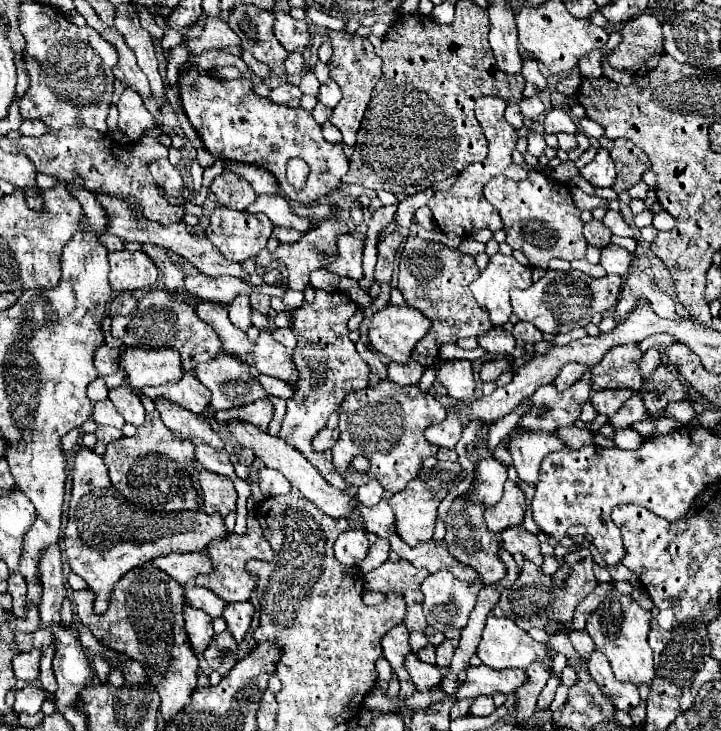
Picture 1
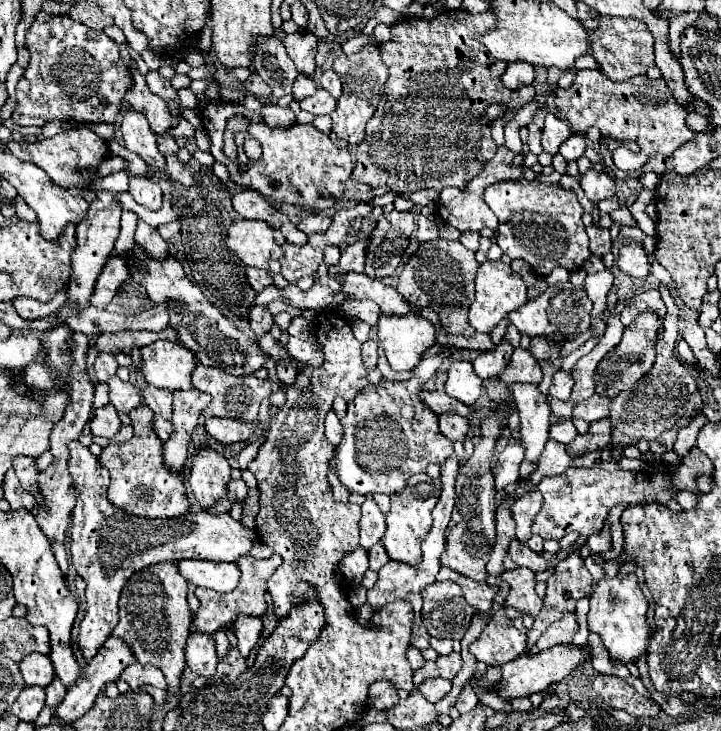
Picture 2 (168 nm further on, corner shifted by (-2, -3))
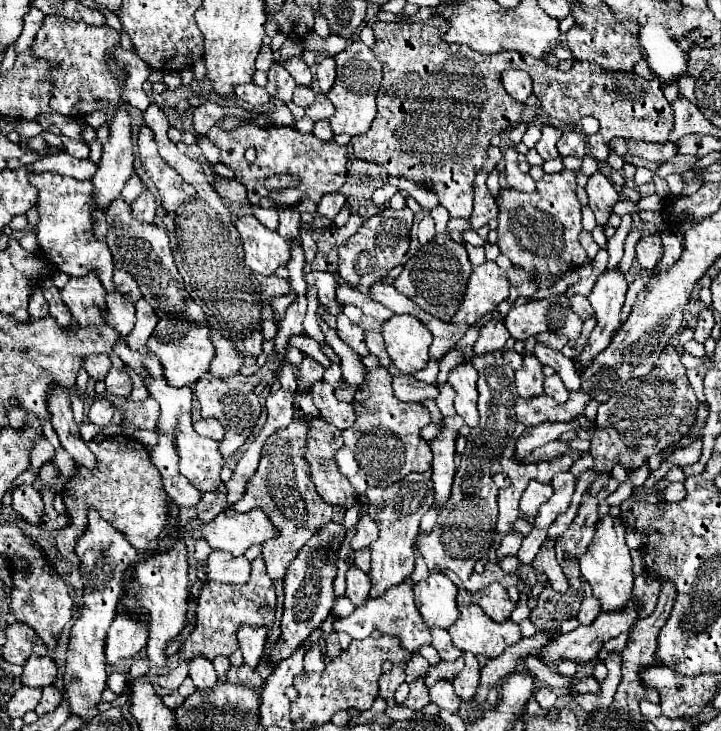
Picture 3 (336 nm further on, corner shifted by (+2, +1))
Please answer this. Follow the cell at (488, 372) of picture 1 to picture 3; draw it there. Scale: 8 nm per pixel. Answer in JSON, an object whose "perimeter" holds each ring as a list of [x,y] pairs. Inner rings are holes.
{"perimeter":[[[488,321],[482,331],[480,331],[480,339],[476,341],[476,345],[472,347],[472,353],[476,357],[482,357],[486,353],[494,353],[506,347],[506,341],[510,339],[510,333],[506,329],[506,325],[502,321]]]}

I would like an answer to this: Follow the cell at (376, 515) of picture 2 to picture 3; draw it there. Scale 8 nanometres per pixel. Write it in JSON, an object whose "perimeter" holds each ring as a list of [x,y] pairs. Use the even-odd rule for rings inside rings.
{"perimeter":[[[362,515],[356,525],[356,533],[350,541],[350,547],[354,551],[358,551],[362,547],[368,547],[376,537],[378,537],[378,525],[374,523],[374,519],[370,515]]]}

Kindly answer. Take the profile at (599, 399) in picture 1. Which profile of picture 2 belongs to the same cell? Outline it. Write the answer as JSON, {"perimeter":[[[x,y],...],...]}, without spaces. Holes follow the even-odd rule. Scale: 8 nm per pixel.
{"perimeter":[[[592,395],[586,401],[578,401],[578,405],[574,405],[574,417],[580,417],[580,419],[592,423],[592,421],[600,421],[600,419],[608,417],[608,409],[610,409],[608,397]]]}

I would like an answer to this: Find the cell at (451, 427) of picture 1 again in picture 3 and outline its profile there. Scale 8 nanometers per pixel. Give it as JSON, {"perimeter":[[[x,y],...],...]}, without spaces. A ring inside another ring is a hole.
{"perimeter":[[[448,383],[440,385],[440,395],[436,399],[436,405],[438,405],[438,409],[444,417],[454,417],[456,415],[452,401],[454,401],[454,389]]]}

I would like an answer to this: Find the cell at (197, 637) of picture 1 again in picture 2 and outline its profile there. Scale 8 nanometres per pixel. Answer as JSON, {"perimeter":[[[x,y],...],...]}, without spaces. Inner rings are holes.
{"perimeter":[[[192,633],[186,643],[186,663],[196,675],[212,679],[218,663],[214,651],[214,637],[206,633]]]}

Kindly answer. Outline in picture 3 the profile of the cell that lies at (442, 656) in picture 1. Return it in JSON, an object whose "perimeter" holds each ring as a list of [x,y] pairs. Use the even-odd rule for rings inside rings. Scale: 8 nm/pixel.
{"perimeter":[[[458,657],[456,661],[440,661],[438,665],[430,665],[426,673],[426,685],[430,687],[434,681],[440,681],[440,679],[452,681],[460,673],[462,667],[464,667],[462,657]]]}

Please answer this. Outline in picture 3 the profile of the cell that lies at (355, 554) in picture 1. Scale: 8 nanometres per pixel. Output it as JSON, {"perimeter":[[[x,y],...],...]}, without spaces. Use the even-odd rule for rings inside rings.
{"perimeter":[[[350,565],[350,569],[346,571],[346,587],[346,597],[358,607],[370,591],[370,577],[356,565]]]}

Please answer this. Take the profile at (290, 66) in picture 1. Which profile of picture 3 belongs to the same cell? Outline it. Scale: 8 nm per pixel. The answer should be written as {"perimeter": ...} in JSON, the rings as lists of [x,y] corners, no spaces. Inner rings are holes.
{"perimeter":[[[296,87],[294,89],[294,103],[296,105],[300,105],[300,107],[308,107],[308,105],[312,105],[312,101],[314,101],[314,97],[316,97],[316,93],[312,91],[312,87]]]}

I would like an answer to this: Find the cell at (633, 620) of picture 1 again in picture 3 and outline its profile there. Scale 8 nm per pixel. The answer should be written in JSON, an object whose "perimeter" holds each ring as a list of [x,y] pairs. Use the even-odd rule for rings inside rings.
{"perimeter":[[[606,515],[596,525],[596,537],[580,561],[580,571],[592,587],[592,597],[596,597],[600,601],[602,613],[622,611],[632,597],[634,575],[632,575],[632,559],[630,559],[628,545],[624,541],[624,533],[626,533],[626,523],[618,517]]]}

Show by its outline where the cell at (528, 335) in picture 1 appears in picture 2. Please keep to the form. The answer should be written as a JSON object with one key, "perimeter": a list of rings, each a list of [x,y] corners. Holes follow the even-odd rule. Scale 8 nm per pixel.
{"perimeter":[[[534,337],[530,343],[530,353],[538,363],[542,363],[542,361],[560,357],[560,347],[546,337]]]}

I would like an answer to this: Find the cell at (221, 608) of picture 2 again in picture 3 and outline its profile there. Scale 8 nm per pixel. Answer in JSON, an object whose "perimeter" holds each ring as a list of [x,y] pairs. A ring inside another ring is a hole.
{"perimeter":[[[256,557],[252,561],[252,575],[250,575],[248,583],[244,583],[244,585],[206,582],[198,597],[196,627],[182,645],[186,659],[190,661],[198,653],[202,653],[208,659],[214,659],[216,655],[230,657],[238,649],[238,641],[236,641],[238,625],[250,623],[250,625],[270,627],[274,621],[274,611],[276,611],[276,593],[274,593],[274,585],[272,585],[270,577],[266,573],[262,557]]]}

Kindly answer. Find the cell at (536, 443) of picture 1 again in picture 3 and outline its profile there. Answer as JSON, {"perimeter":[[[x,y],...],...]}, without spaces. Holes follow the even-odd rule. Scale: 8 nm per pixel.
{"perimeter":[[[524,355],[524,367],[516,371],[516,389],[524,399],[544,395],[544,373],[542,365],[532,355]]]}

